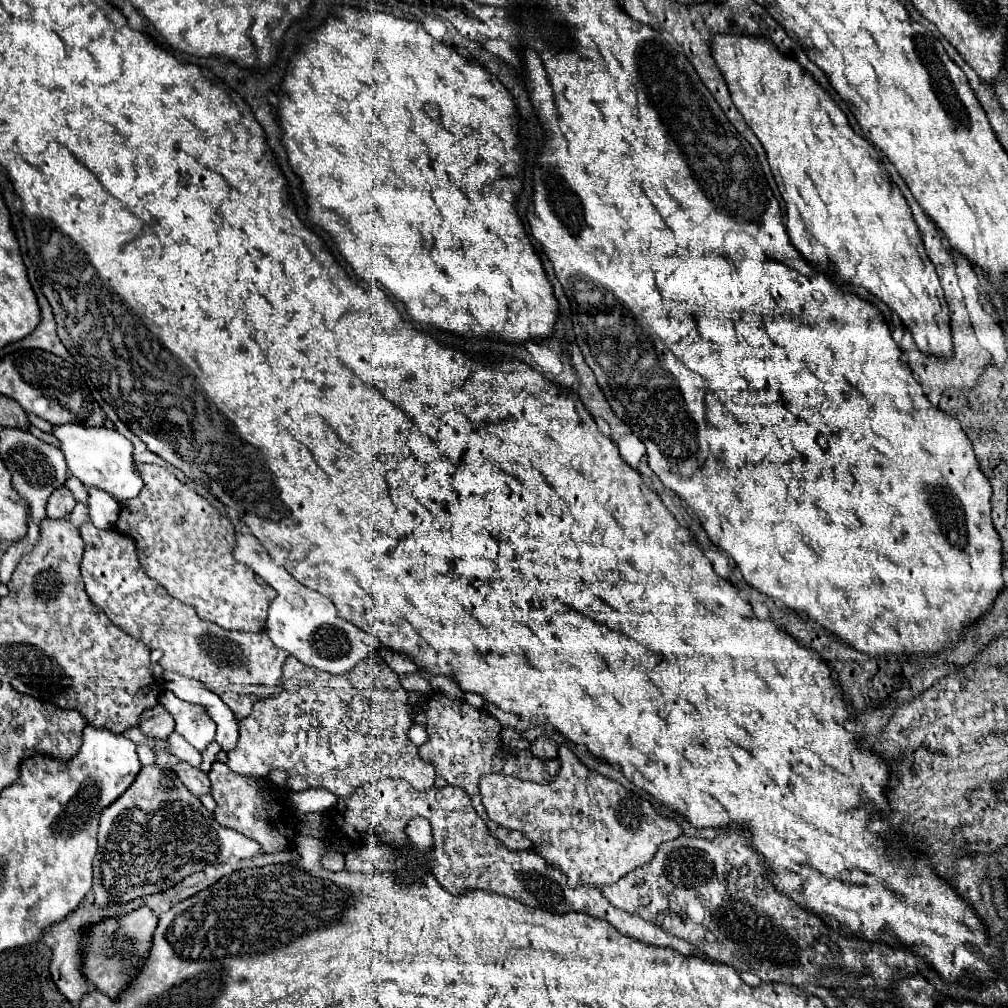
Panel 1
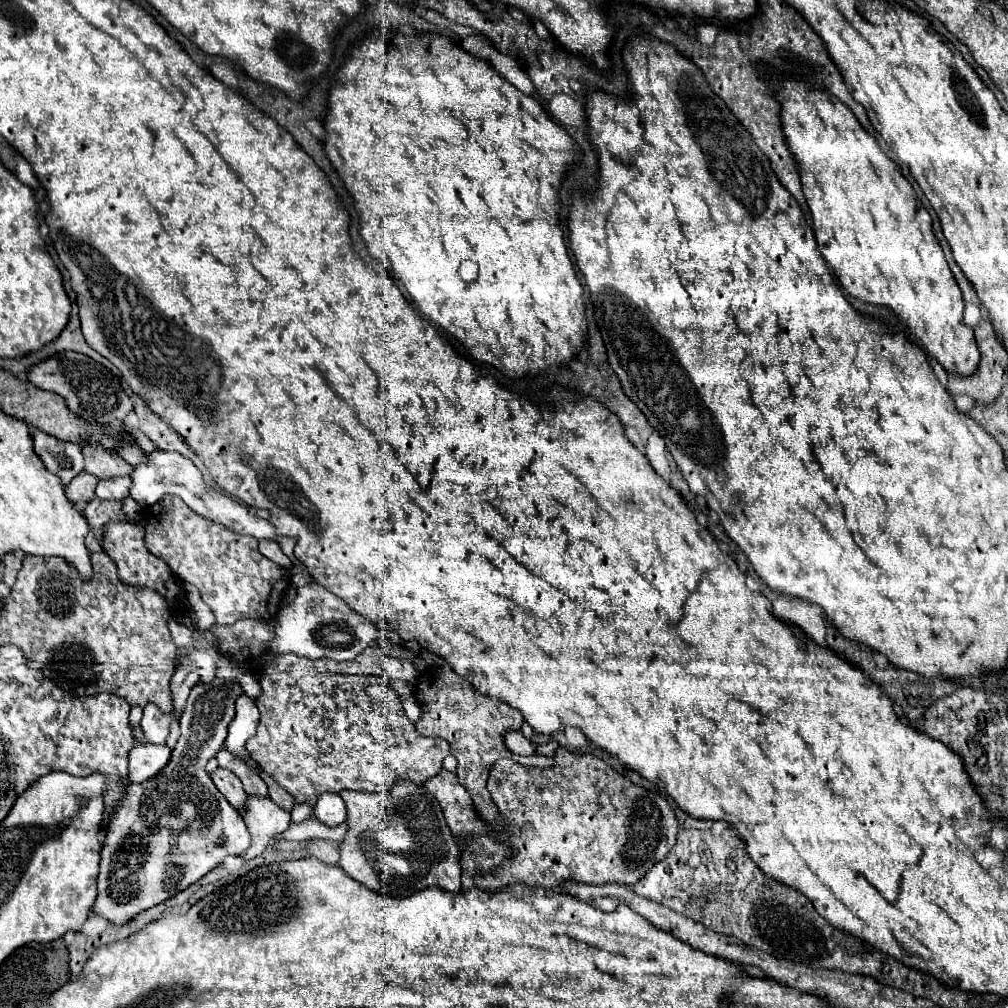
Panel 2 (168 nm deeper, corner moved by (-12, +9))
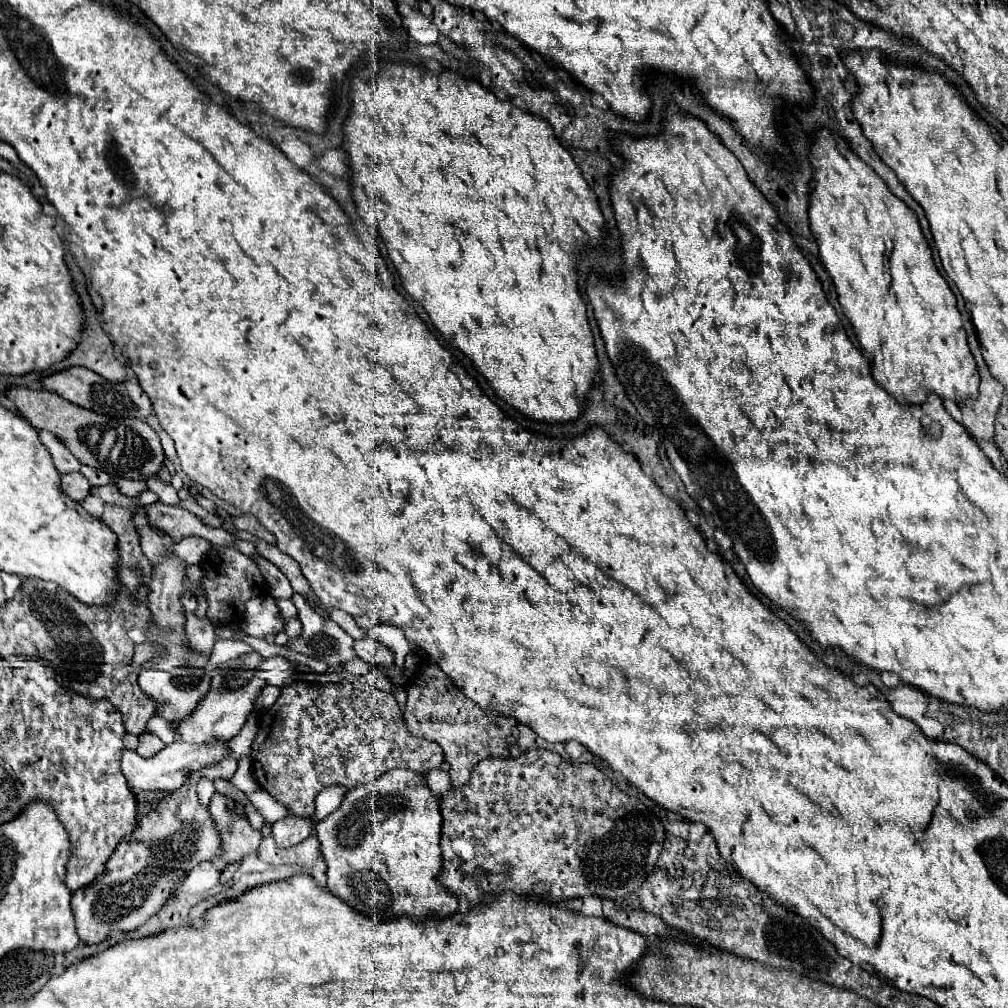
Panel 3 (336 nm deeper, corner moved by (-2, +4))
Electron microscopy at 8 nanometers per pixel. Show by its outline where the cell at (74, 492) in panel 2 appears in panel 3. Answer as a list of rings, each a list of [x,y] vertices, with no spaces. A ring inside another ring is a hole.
[[[70,472],[62,476],[62,490],[76,502],[82,502],[90,494],[90,482],[82,476],[82,472]]]

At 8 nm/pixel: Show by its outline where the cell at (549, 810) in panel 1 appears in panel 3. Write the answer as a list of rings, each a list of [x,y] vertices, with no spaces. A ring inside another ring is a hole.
[[[528,750],[522,752],[518,758],[500,760],[500,758],[486,758],[476,764],[470,784],[464,788],[452,788],[452,794],[442,796],[442,884],[452,890],[456,896],[464,896],[470,900],[470,906],[478,906],[482,902],[482,892],[504,892],[512,890],[516,894],[540,894],[550,900],[568,900],[568,898],[584,898],[584,896],[600,896],[600,898],[626,898],[628,894],[636,892],[646,876],[656,866],[656,860],[662,850],[662,842],[666,838],[664,824],[660,818],[638,798],[628,796],[626,792],[618,790],[606,774],[602,774],[594,764],[570,764],[560,758],[556,752],[548,750]]]

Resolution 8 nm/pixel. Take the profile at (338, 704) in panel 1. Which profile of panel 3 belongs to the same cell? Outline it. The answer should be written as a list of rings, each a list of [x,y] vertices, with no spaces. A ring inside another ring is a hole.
[[[296,666],[296,680],[284,686],[274,706],[260,716],[250,758],[260,788],[284,804],[292,816],[300,818],[310,818],[314,814],[314,798],[322,788],[336,784],[354,788],[358,784],[374,782],[394,768],[426,774],[430,768],[440,768],[444,762],[442,748],[436,742],[408,736],[394,696],[368,684],[336,684],[330,674],[316,674],[306,666]]]

